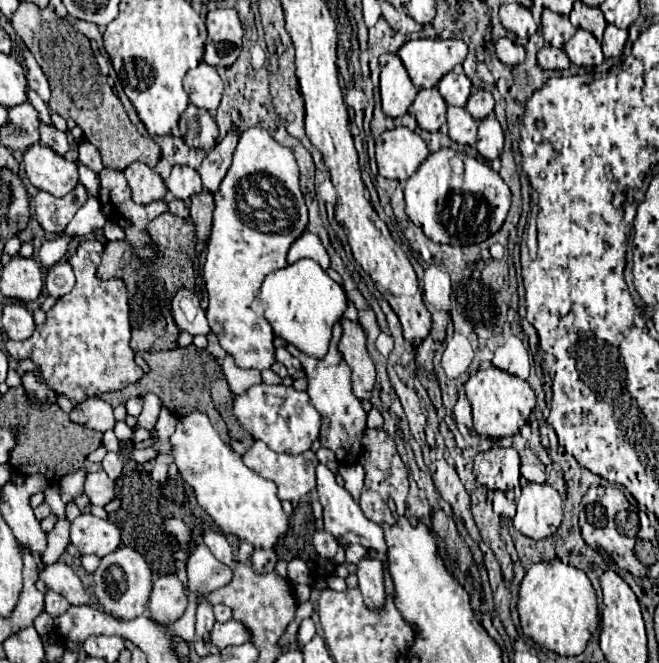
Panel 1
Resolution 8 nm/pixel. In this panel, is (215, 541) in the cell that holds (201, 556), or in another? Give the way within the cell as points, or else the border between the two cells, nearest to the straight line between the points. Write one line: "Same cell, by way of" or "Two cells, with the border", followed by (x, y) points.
Two cells, with the border (199, 541), (206, 544), (210, 552), (218, 560), (232, 568)

